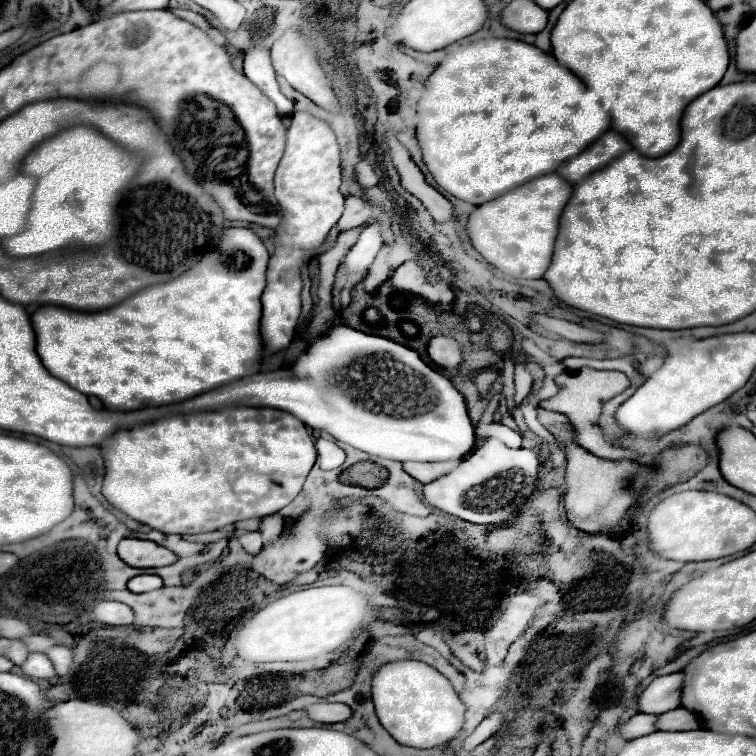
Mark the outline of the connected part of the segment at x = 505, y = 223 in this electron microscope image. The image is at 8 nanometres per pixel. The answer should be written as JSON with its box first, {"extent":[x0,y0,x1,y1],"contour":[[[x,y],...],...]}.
{"extent":[467,174,571,278],"contour":[[[547,174],[477,206],[467,224],[473,246],[489,264],[511,278],[543,278],[551,264],[559,216],[571,198],[571,188],[559,174]]]}

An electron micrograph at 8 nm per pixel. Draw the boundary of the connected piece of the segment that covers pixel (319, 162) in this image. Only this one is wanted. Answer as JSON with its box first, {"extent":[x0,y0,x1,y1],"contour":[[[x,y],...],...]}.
{"extent":[261,112,343,352],"contour":[[[295,112],[289,132],[283,160],[275,174],[275,198],[283,212],[283,222],[275,230],[275,254],[267,268],[267,292],[263,292],[263,318],[261,336],[267,352],[279,352],[293,340],[299,316],[301,316],[301,262],[305,252],[319,246],[327,232],[337,224],[343,214],[343,196],[339,192],[341,168],[339,168],[339,144],[335,132],[325,120],[311,116],[309,112]]]}

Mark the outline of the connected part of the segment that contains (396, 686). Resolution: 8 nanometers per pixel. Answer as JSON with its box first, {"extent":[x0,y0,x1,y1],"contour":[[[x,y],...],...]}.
{"extent":[373,660,465,750],"contour":[[[399,660],[399,662],[381,666],[377,670],[377,674],[373,676],[373,702],[375,702],[375,710],[377,710],[381,726],[399,744],[411,746],[411,748],[427,750],[427,748],[445,746],[461,732],[461,728],[465,724],[465,704],[461,702],[457,692],[451,688],[451,682],[435,668],[431,668],[423,662],[417,662],[417,660]]]}

